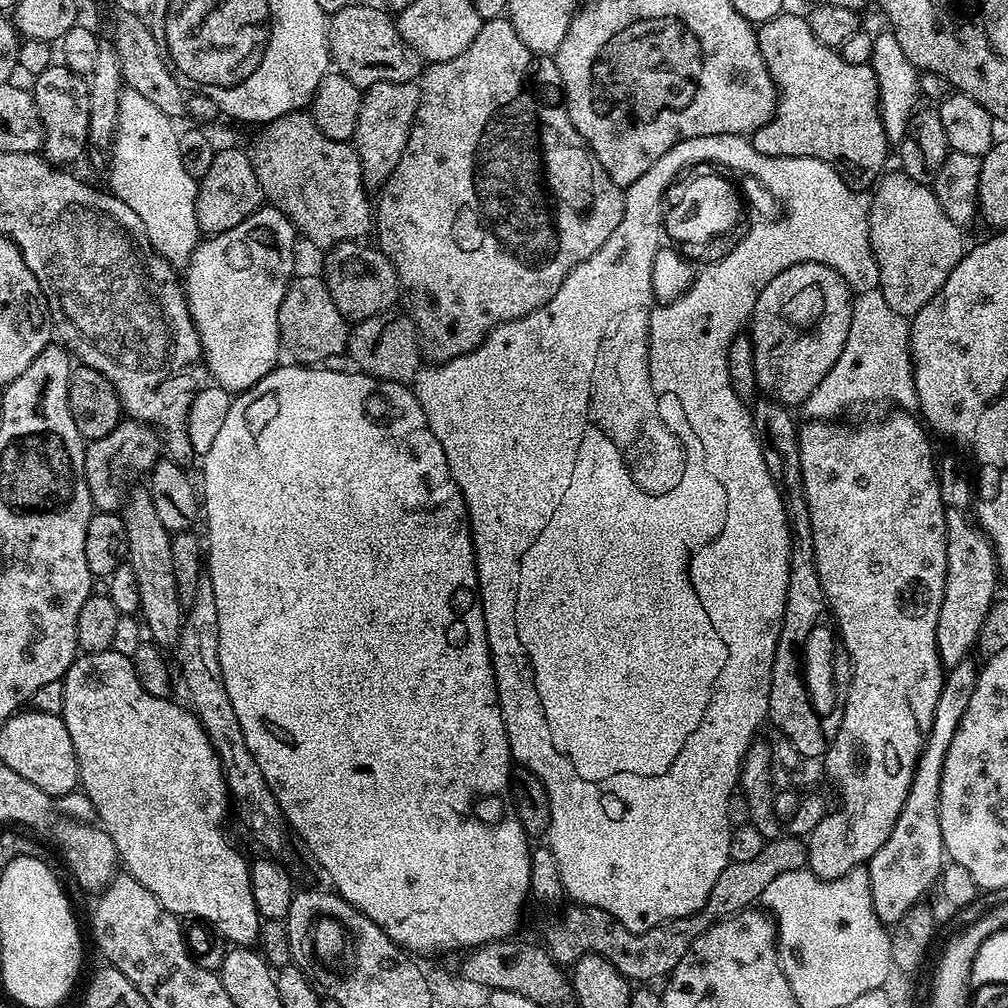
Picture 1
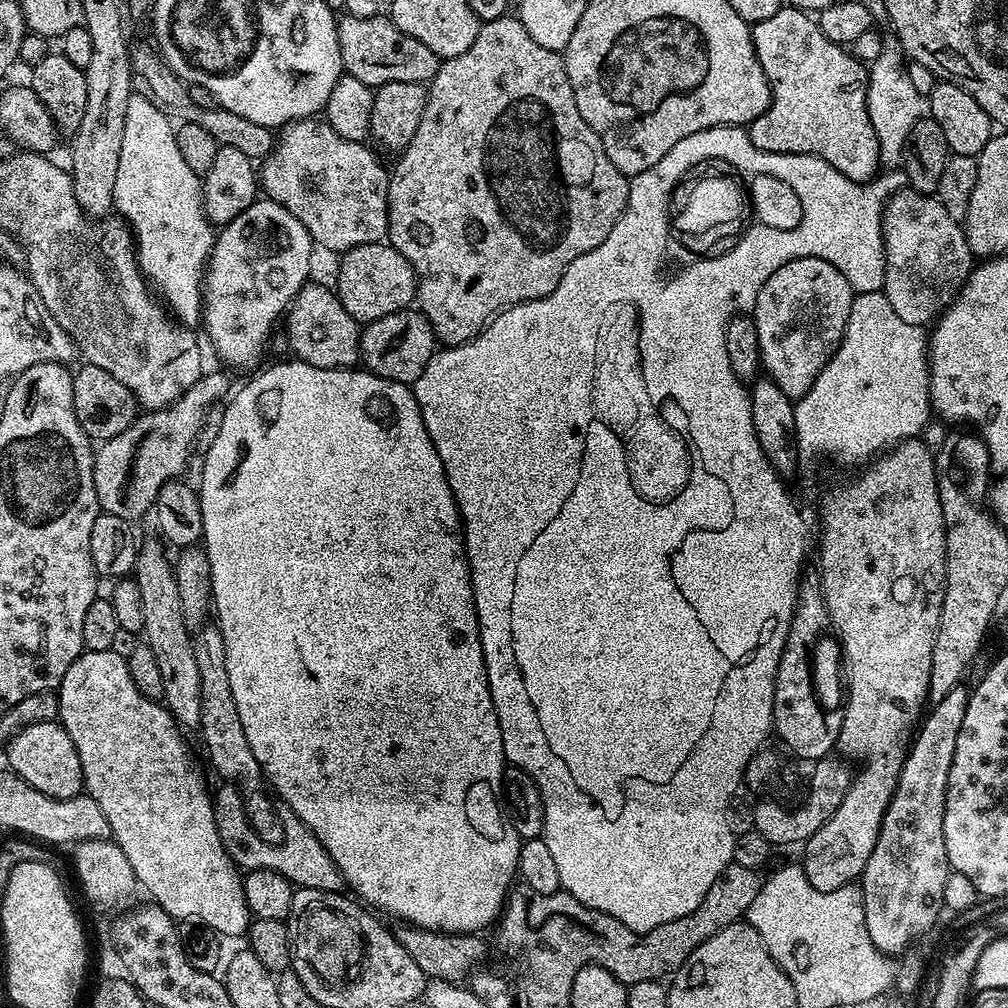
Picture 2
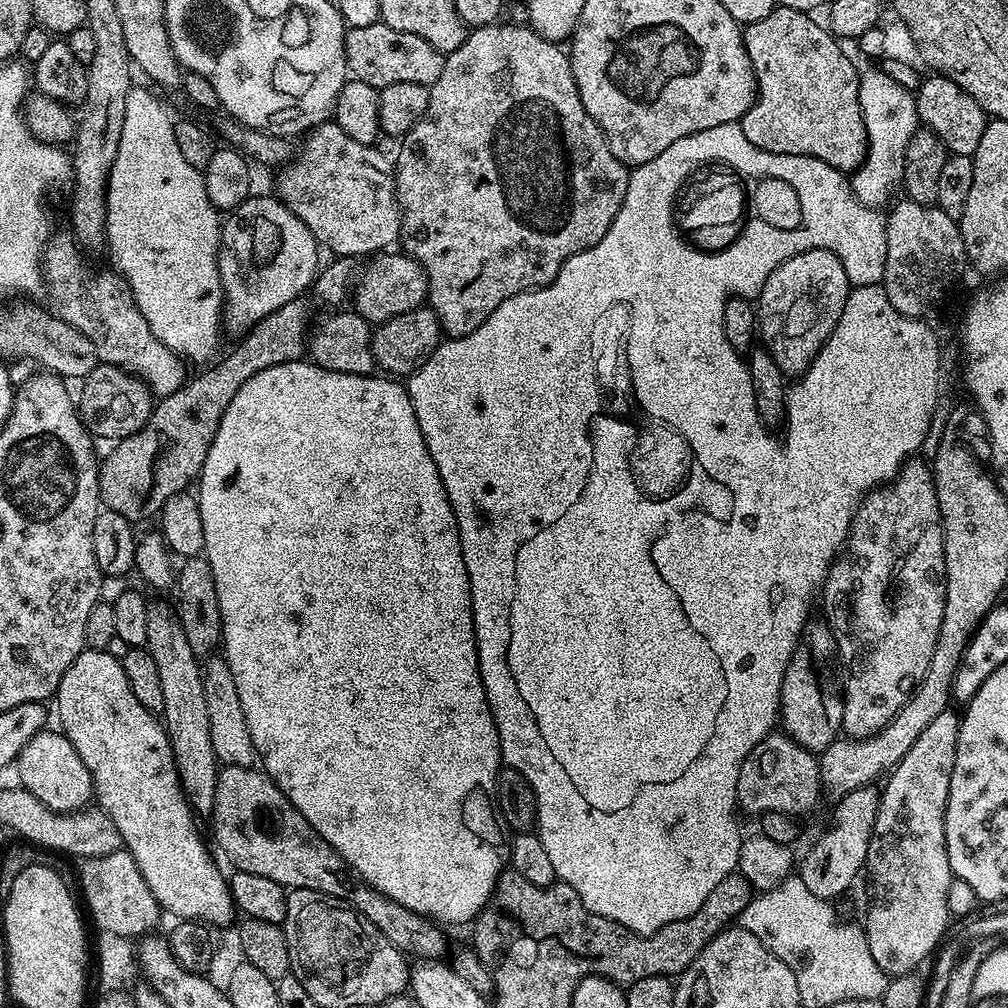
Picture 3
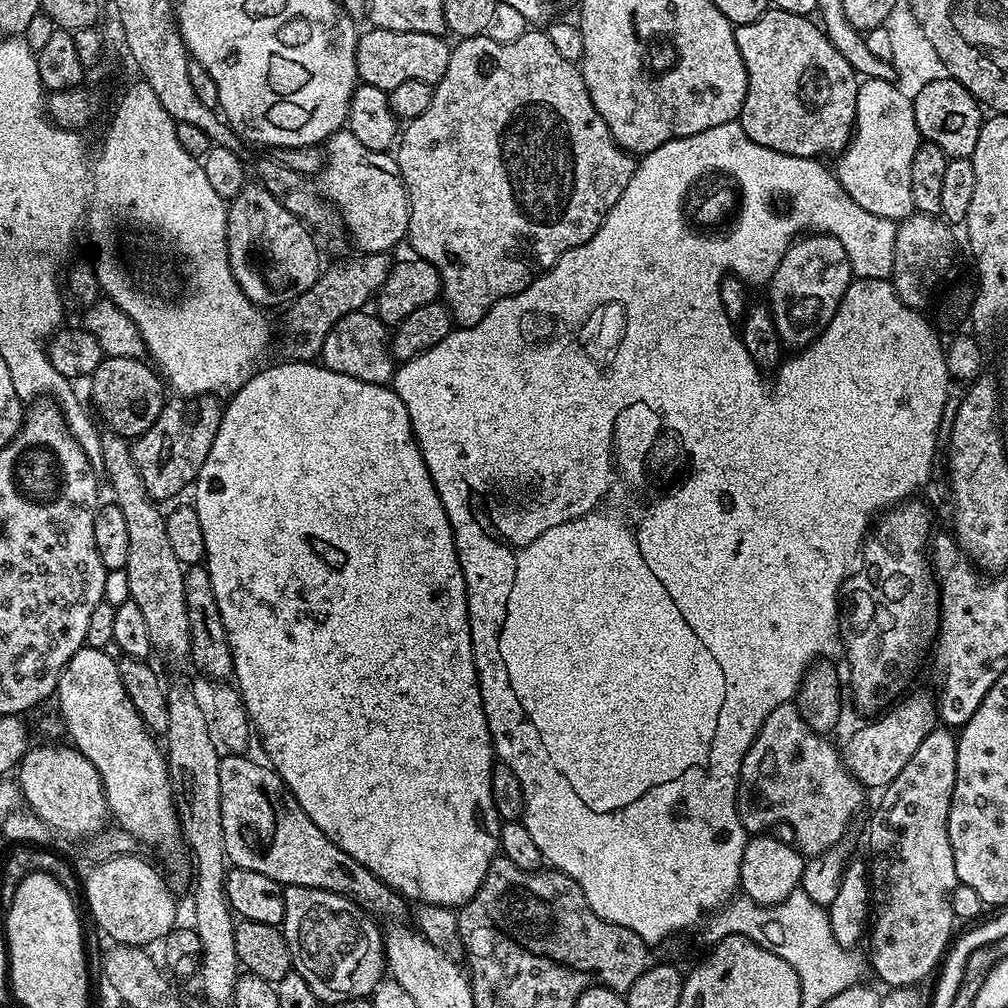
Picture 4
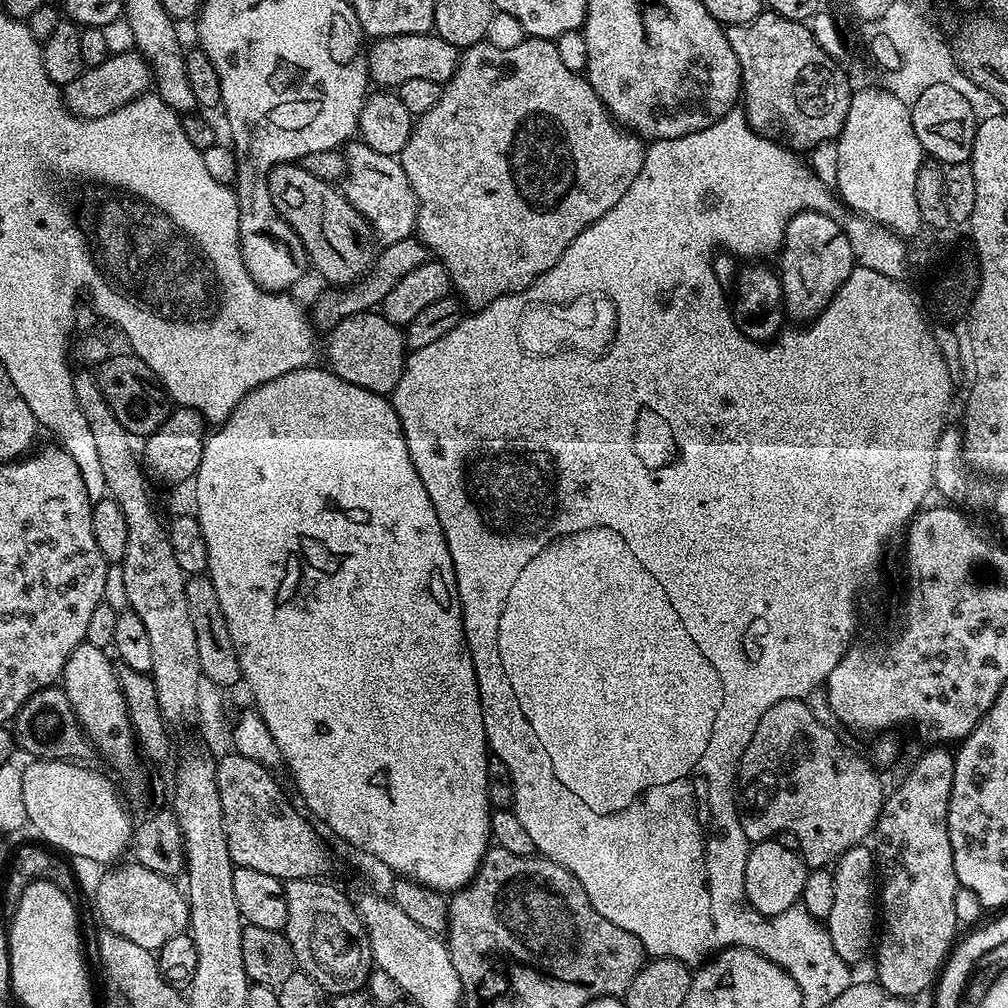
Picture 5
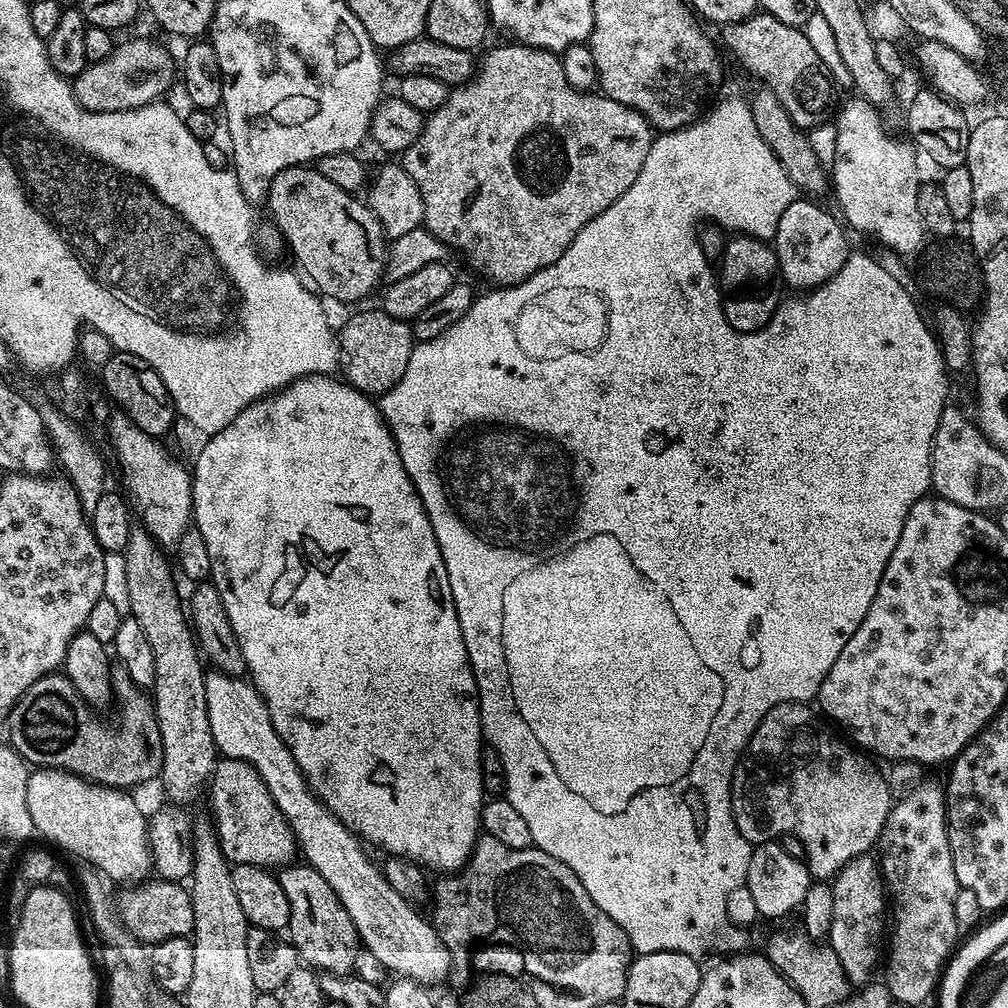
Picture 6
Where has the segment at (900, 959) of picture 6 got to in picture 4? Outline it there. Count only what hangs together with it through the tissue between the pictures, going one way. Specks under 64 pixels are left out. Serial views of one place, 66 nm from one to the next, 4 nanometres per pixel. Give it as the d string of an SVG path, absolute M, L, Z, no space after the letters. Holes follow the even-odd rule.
M937 726L933 732L926 734L926 739L918 746L914 758L902 766L902 774L894 778L888 787L879 793L880 801L872 812L872 821L868 824L868 856L870 861L870 887L871 887L871 911L870 911L870 936L872 932L872 968L882 983L888 984L889 989L910 988L927 981L937 971L938 965L949 949L953 939L952 924L952 891L958 883L954 870L954 850L950 850L950 834L948 833L948 815L950 814L950 802L954 794L954 782L956 781L956 763L958 762L958 750L956 749L956 736L947 727Z

